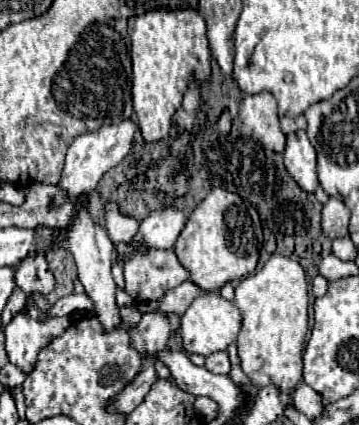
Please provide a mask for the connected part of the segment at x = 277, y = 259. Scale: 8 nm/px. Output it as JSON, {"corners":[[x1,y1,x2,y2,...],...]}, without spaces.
{"corners":[[274,252,260,272,240,280,240,284,236,286,234,304,242,314,242,328,236,344,244,374,258,388,276,384,282,394,288,394,298,386,302,378,302,346,304,346,304,336,308,332,308,282,304,268,296,260,286,258,280,252]]}

